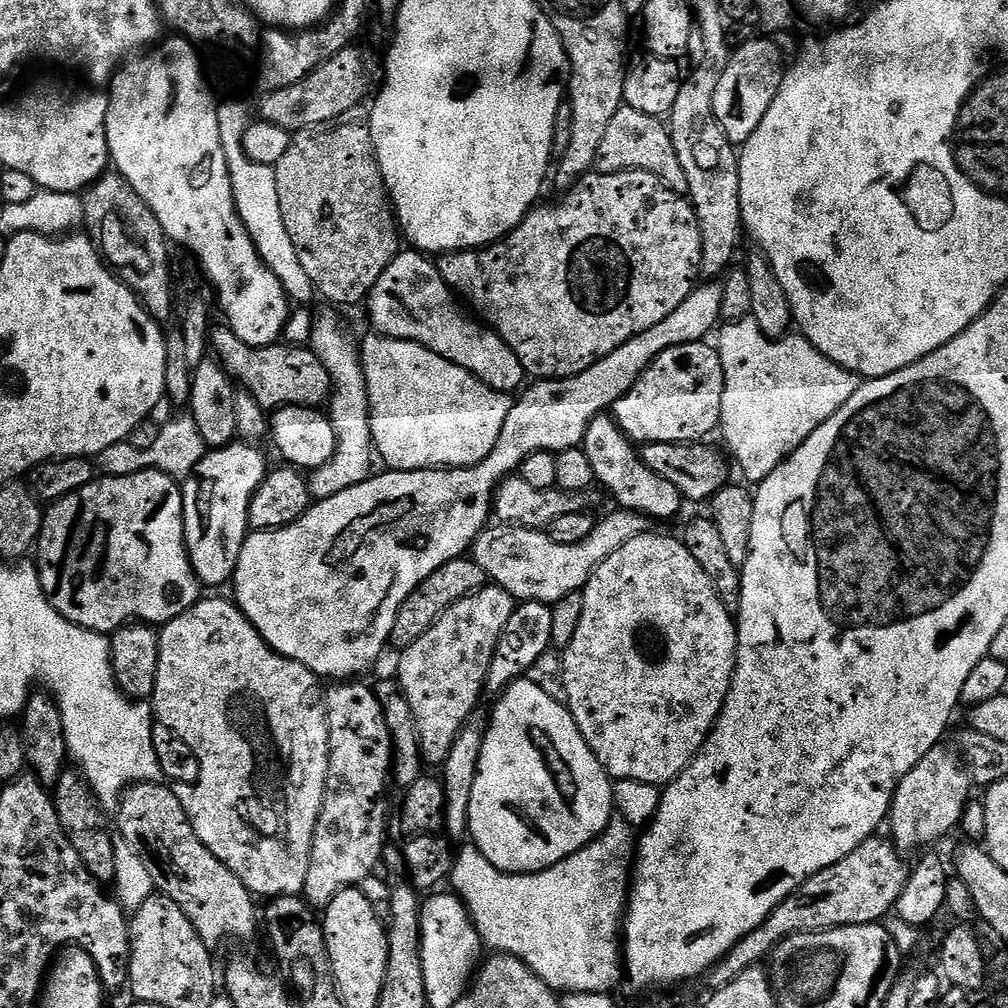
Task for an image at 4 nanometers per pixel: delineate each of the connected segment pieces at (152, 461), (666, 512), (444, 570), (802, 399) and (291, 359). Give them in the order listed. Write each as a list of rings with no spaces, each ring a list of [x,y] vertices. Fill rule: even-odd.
[[[190,412],[177,413],[164,425],[161,425],[158,439],[150,450],[140,451],[132,448],[127,441],[115,443],[95,457],[95,469],[100,476],[126,477],[127,474],[140,472],[142,469],[154,468],[173,478],[191,475],[201,458],[207,455],[208,447],[198,434],[198,424]]]
[[[611,415],[595,416],[586,430],[582,447],[586,458],[590,458],[590,466],[594,468],[596,484],[599,487],[609,488],[620,499],[621,509],[638,512],[653,521],[668,520],[671,516],[679,514],[682,497],[674,482],[666,482],[666,478],[654,474],[654,470],[645,466],[633,441],[624,435]]]
[[[461,558],[446,562],[446,566],[438,566],[438,570],[434,570],[434,574],[430,574],[430,578],[426,578],[426,582],[419,584],[414,590],[414,594],[410,594],[410,598],[406,598],[406,602],[402,602],[402,606],[398,610],[398,618],[394,618],[391,647],[403,650],[414,642],[418,642],[418,638],[422,638],[422,634],[426,634],[426,630],[430,630],[430,626],[434,626],[437,618],[446,610],[450,610],[450,606],[454,606],[454,602],[467,596],[473,596],[485,587],[485,584],[484,571],[475,559]]]
[[[751,318],[739,320],[737,324],[724,324],[719,332],[718,351],[724,371],[724,393],[718,432],[728,443],[727,451],[735,467],[737,464],[744,471],[746,479],[759,482],[767,478],[786,457],[794,454],[794,450],[798,450],[798,446],[802,446],[802,442],[806,442],[806,438],[810,438],[824,420],[834,418],[834,414],[838,414],[838,410],[854,398],[862,380],[855,371],[847,372],[843,363],[831,360],[818,351],[806,338],[770,338]]]
[[[221,326],[211,329],[210,348],[213,353],[216,351],[214,356],[220,367],[265,410],[284,408],[287,404],[319,409],[329,399],[332,379],[326,366],[322,366],[320,359],[308,346],[287,348],[284,342],[277,342],[267,348],[251,348],[248,344],[243,344],[231,328]]]

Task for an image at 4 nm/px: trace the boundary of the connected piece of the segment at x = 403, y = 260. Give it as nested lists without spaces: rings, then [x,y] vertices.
[[[404,250],[393,258],[386,270],[382,270],[382,278],[374,282],[366,301],[368,316],[376,327],[373,329],[382,337],[421,344],[456,363],[495,391],[515,393],[526,380],[520,359],[501,336],[481,326],[471,315],[460,313],[461,305],[454,299],[452,289],[441,280],[439,267],[428,260],[431,259],[419,251]]]

